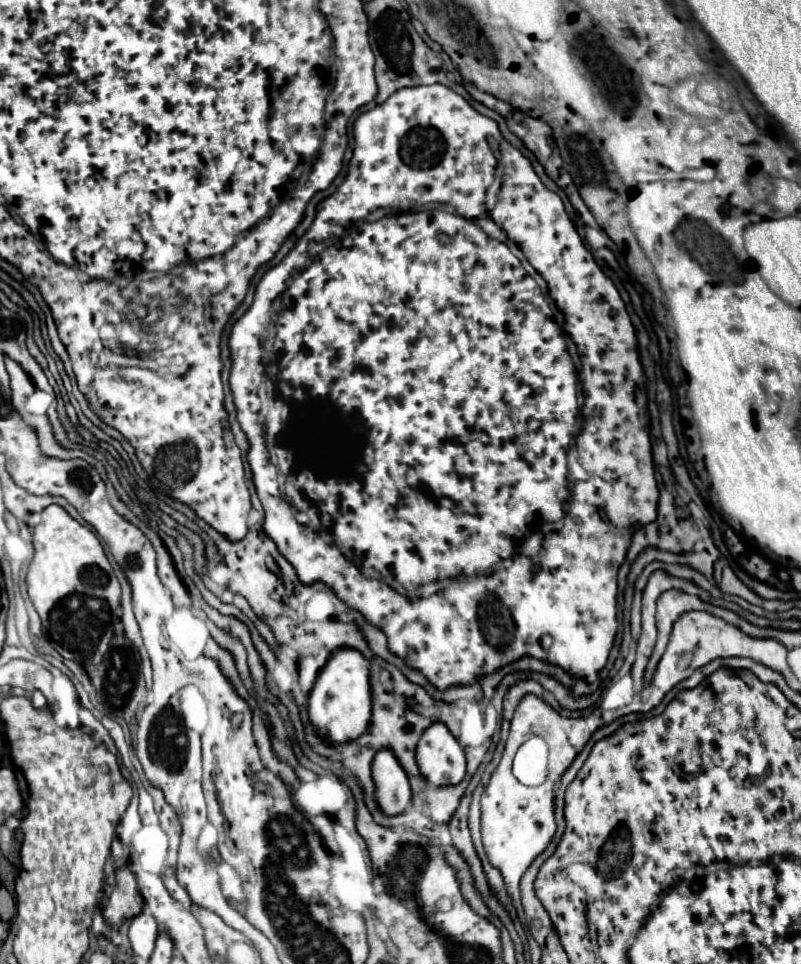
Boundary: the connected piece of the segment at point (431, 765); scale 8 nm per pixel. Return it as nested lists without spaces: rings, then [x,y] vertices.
[[[432,723],[424,731],[416,749],[416,763],[432,785],[456,785],[466,773],[464,749],[444,723]]]

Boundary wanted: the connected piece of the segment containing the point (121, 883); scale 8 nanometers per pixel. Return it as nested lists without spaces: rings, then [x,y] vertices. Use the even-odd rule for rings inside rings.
[[[120,867],[116,871],[116,887],[108,901],[104,903],[104,919],[110,925],[122,925],[126,919],[138,915],[142,911],[144,899],[138,891],[136,875],[130,871],[130,867]]]

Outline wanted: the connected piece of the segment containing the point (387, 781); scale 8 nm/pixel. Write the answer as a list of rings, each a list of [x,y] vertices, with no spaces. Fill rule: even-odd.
[[[382,747],[376,753],[372,761],[372,777],[376,783],[376,799],[384,813],[398,815],[410,805],[412,791],[408,775],[390,747]]]

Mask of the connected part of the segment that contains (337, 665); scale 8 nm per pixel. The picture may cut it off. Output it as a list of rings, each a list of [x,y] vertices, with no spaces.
[[[352,647],[336,649],[322,667],[308,701],[308,713],[314,729],[326,735],[334,745],[356,739],[368,729],[370,721],[370,661]]]

